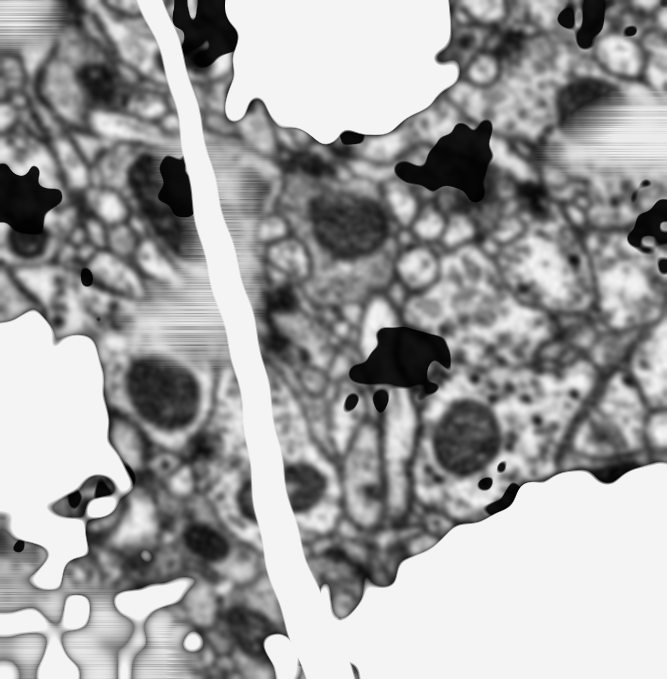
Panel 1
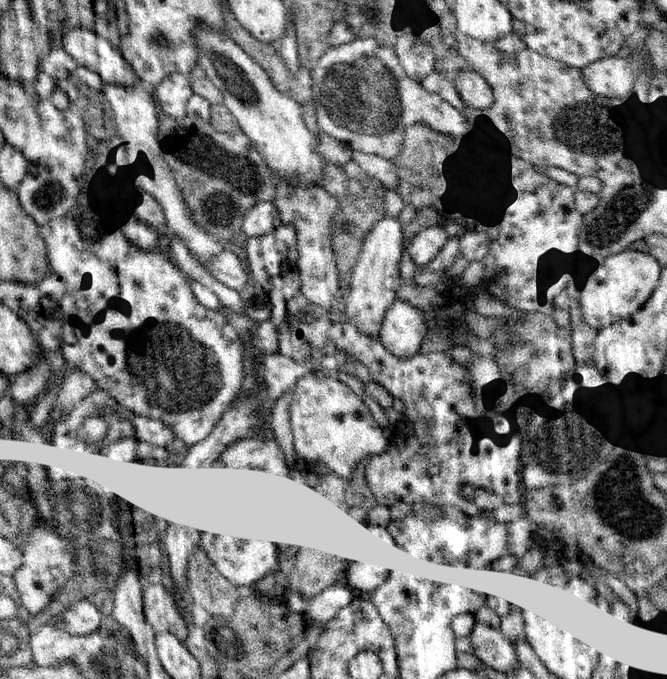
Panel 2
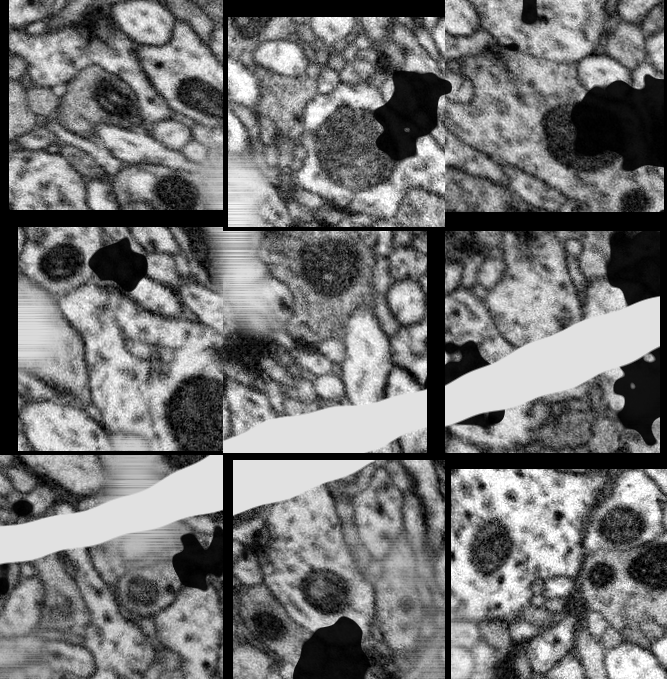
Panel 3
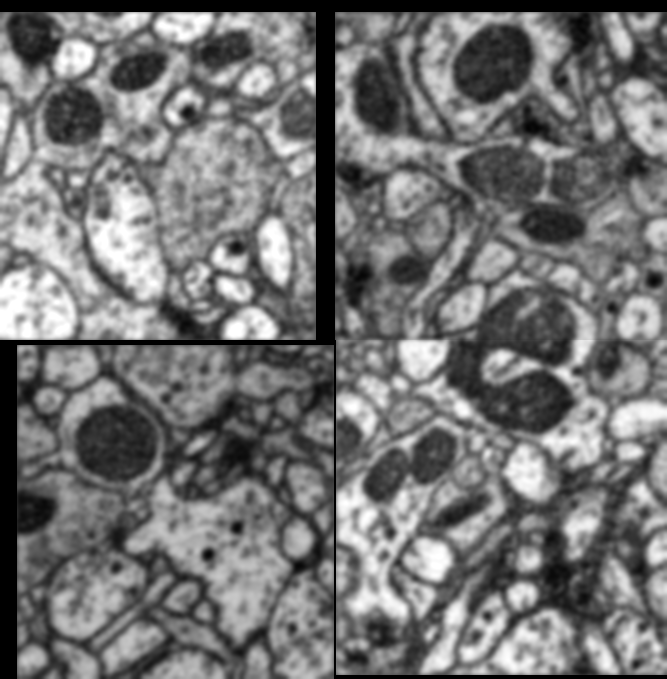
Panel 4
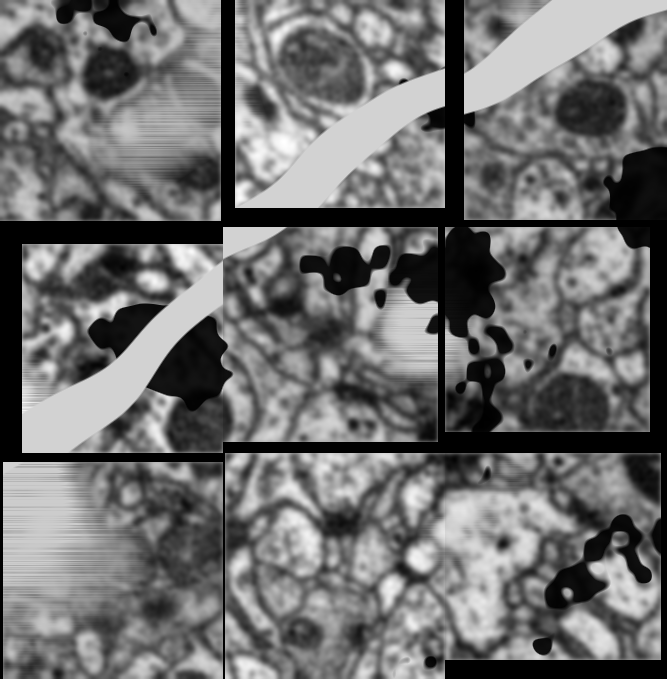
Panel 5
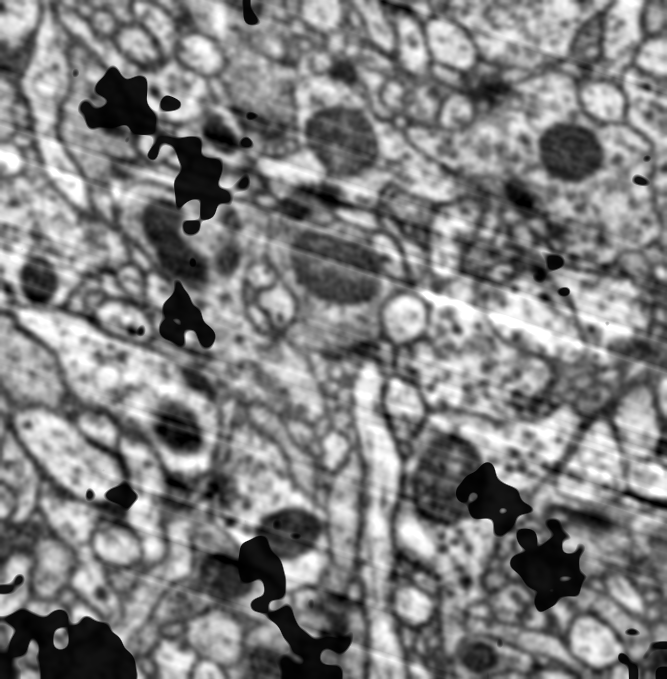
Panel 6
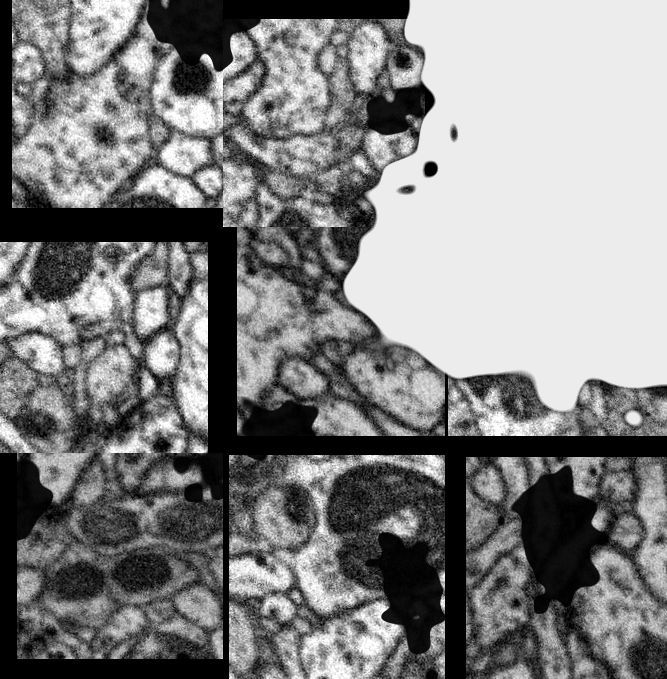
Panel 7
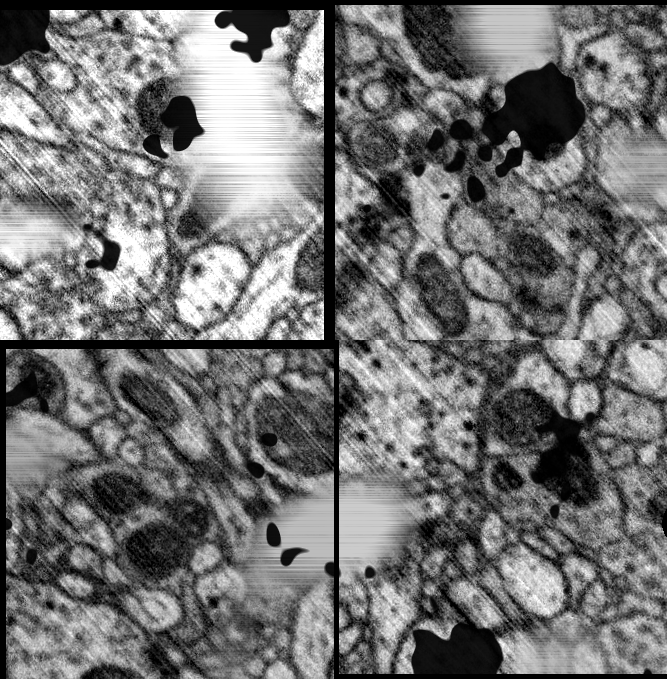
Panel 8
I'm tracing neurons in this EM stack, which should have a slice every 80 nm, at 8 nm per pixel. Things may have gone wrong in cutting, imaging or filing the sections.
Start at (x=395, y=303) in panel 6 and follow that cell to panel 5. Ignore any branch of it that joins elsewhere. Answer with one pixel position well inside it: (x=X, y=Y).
(x=419, y=247)

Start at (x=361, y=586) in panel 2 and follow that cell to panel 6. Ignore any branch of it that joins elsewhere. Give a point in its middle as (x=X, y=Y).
(x=415, y=608)

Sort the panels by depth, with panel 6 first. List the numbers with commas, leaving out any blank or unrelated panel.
6, 1, 3, 8, 2, 5, 4, 7

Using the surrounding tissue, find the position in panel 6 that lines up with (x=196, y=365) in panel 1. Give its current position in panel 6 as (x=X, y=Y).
(x=208, y=404)

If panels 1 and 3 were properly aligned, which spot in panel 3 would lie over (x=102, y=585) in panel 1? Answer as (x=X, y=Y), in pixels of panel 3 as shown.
(x=162, y=663)

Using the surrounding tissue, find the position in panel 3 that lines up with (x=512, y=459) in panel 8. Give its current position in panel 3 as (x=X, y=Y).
(x=609, y=561)

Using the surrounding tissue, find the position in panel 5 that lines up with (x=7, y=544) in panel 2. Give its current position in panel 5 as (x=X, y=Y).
(x=65, y=608)

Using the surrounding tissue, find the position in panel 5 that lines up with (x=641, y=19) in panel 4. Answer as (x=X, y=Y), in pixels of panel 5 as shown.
(x=39, y=372)

